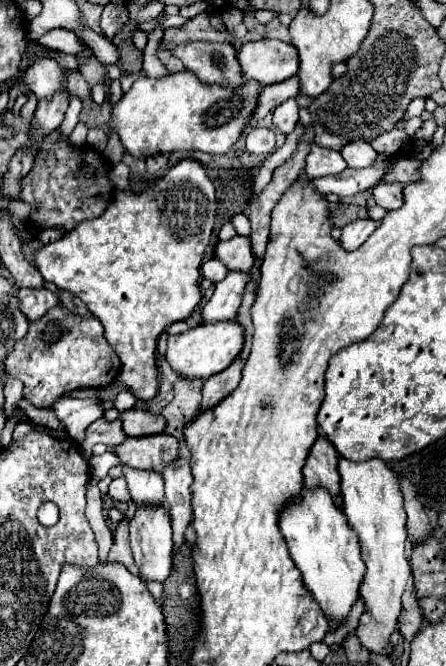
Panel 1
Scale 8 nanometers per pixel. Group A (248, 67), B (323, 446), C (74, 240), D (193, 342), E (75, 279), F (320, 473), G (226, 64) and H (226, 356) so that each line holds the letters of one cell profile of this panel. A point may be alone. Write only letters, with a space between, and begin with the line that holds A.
A
B F
C E
D H
G

